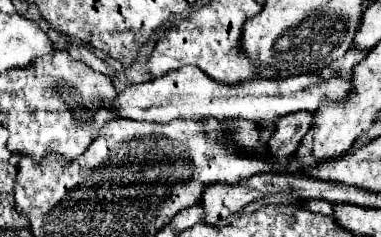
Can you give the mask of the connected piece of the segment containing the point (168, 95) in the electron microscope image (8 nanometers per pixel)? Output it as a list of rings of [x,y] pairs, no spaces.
[[[182,66],[178,70],[170,70],[162,78],[128,86],[120,92],[114,100],[106,100],[106,106],[118,110],[120,118],[132,120],[148,120],[166,124],[174,118],[184,120],[200,120],[204,116],[214,118],[246,118],[254,122],[274,124],[276,118],[286,116],[290,112],[308,110],[314,112],[320,106],[320,98],[342,98],[350,90],[350,80],[344,78],[328,78],[324,80],[320,74],[302,74],[292,78],[260,78],[260,80],[246,80],[236,86],[228,86],[224,82],[214,82],[208,74],[204,74],[198,66]]]

